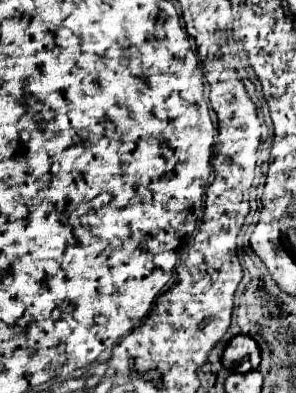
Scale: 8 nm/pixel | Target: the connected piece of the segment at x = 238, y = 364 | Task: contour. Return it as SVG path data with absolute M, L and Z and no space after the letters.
M238 334L228 342L228 346L222 354L222 364L230 372L256 370L260 364L260 350L250 336Z

